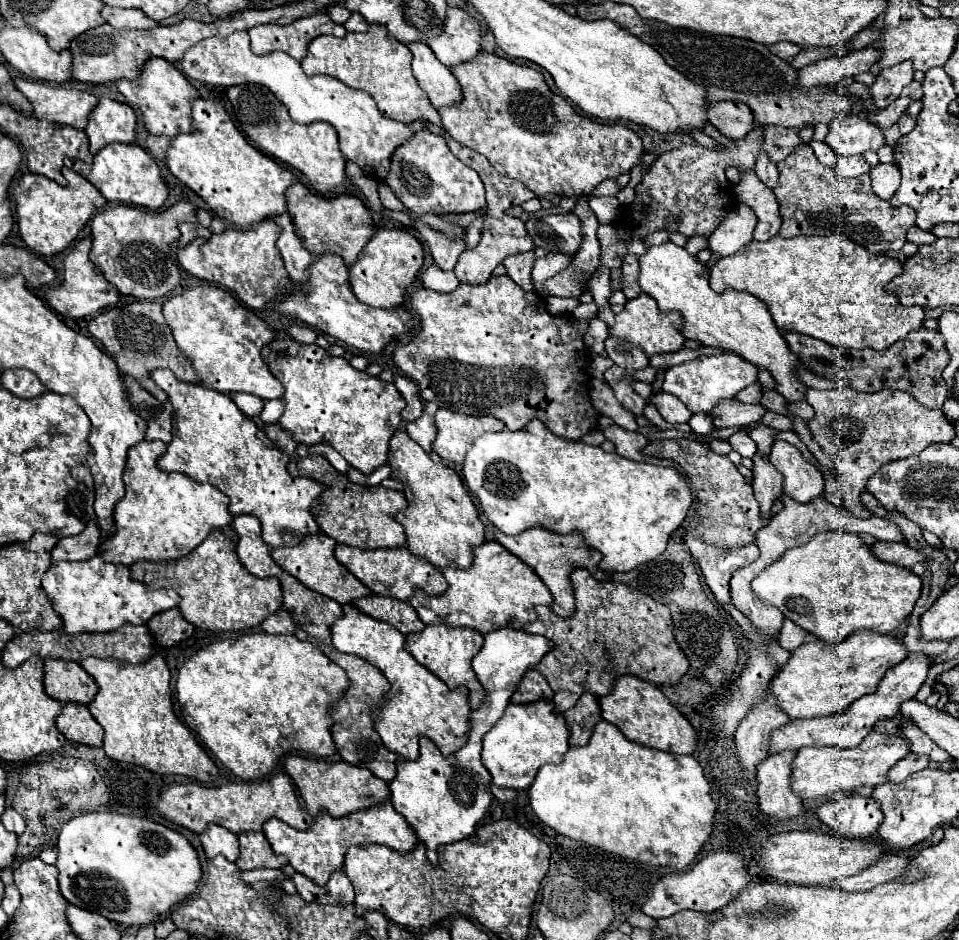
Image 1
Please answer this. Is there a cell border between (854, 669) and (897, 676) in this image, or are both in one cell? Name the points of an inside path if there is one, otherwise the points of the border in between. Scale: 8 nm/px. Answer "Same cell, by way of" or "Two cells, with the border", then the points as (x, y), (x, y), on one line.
Two cells, with the border (793, 720), (832, 716), (836, 713), (844, 712), (856, 699), (876, 691), (878, 683), (884, 678), (888, 669), (903, 661), (909, 653)

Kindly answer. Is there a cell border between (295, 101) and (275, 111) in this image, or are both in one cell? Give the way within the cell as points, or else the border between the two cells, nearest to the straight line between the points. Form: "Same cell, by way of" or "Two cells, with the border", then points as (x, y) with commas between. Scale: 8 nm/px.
Two cells, with the border (242, 85), (251, 84), (270, 89), (288, 108), (290, 117), (296, 123), (330, 123), (338, 132), (338, 136)

